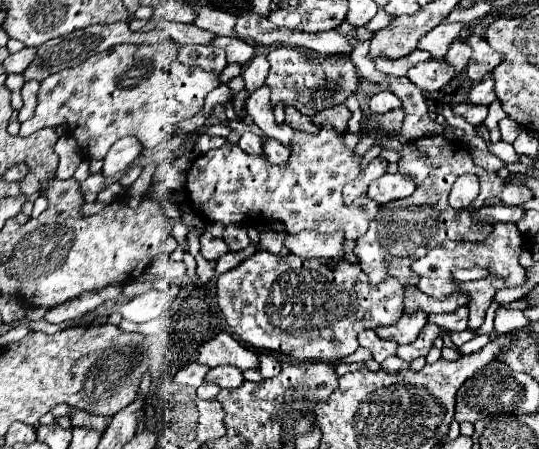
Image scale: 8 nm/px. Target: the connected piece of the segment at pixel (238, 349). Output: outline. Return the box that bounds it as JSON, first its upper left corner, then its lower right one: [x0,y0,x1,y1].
[199,333,257,369]

